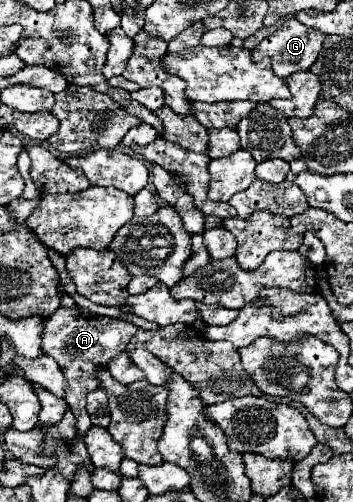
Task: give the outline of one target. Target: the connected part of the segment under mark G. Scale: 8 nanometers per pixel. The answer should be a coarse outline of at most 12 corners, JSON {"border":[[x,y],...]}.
{"border":[[290,19],[254,47],[274,75],[308,71],[324,33]]}

